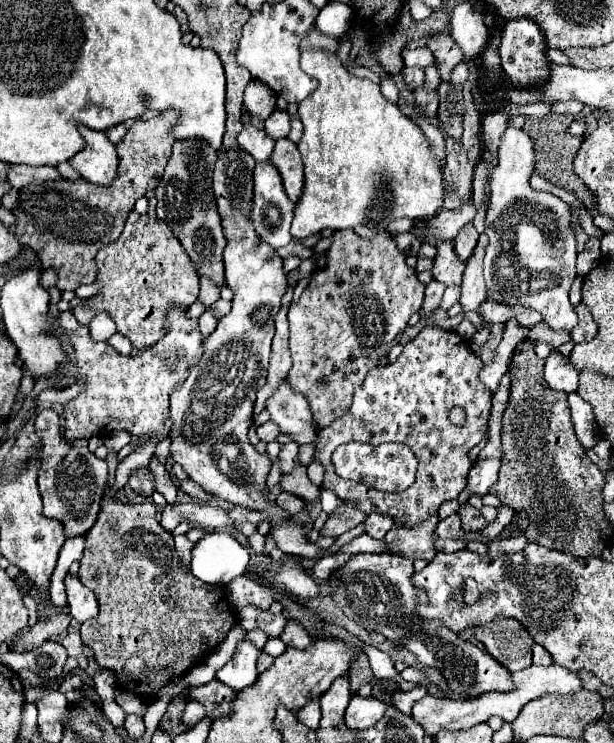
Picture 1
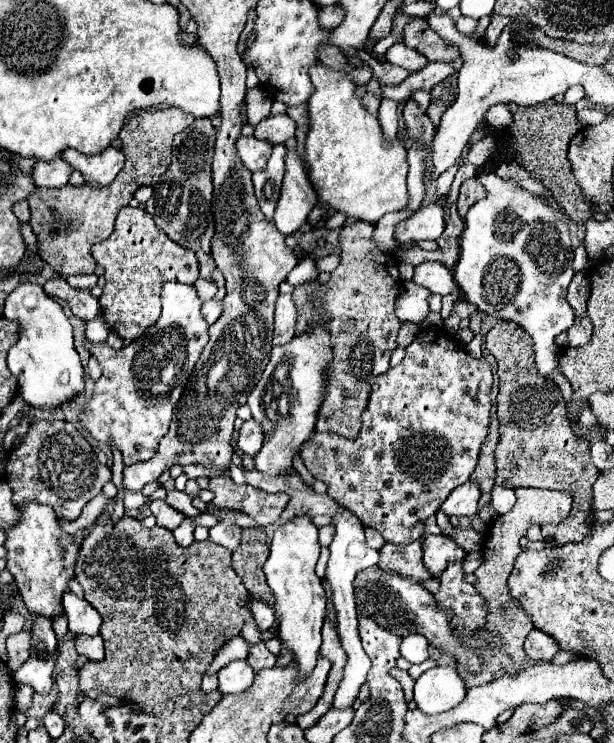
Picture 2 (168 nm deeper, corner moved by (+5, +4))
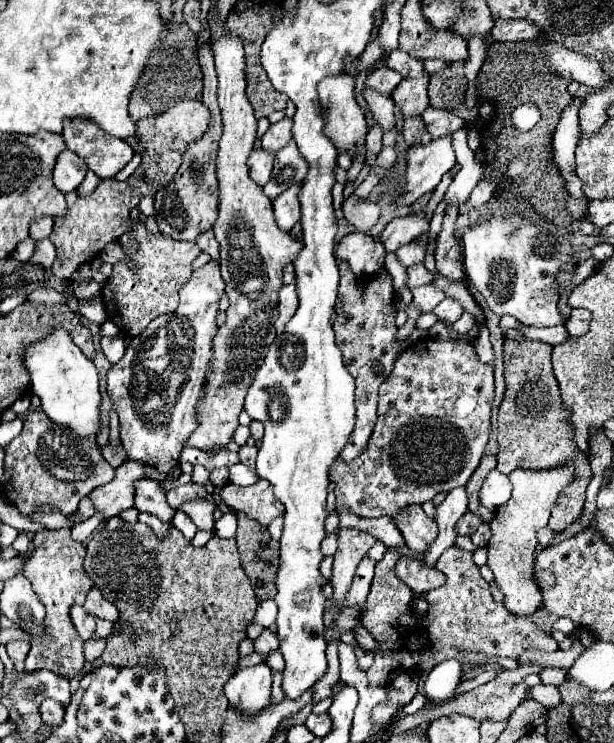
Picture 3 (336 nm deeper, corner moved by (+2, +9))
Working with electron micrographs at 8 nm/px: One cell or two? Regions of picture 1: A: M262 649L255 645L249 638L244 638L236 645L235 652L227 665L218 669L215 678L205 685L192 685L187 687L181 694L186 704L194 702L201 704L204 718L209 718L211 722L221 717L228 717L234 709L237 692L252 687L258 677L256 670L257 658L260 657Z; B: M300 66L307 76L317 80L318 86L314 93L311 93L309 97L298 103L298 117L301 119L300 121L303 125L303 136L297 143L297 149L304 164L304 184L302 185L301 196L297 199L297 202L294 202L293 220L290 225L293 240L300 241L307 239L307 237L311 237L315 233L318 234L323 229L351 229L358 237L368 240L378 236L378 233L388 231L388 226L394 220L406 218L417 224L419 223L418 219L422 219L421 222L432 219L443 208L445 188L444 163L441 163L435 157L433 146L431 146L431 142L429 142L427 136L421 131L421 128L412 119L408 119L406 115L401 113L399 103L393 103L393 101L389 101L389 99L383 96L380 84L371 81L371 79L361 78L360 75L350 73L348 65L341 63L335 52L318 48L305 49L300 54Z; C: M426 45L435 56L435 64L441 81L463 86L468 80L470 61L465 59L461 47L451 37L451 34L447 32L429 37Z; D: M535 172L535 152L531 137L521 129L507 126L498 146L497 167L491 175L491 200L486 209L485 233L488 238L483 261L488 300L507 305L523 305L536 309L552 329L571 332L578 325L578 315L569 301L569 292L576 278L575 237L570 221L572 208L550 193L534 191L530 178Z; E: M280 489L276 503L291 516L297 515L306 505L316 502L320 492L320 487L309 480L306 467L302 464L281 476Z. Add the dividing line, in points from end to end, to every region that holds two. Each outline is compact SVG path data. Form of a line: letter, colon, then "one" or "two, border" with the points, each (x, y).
A: two, border (215, 678), (224, 682), (236, 692)
B: one
C: two, border (464, 60), (461, 60), (452, 69), (448, 78), (449, 81)
D: one
E: two, border (281, 490), (289, 490), (299, 495), (307, 504)

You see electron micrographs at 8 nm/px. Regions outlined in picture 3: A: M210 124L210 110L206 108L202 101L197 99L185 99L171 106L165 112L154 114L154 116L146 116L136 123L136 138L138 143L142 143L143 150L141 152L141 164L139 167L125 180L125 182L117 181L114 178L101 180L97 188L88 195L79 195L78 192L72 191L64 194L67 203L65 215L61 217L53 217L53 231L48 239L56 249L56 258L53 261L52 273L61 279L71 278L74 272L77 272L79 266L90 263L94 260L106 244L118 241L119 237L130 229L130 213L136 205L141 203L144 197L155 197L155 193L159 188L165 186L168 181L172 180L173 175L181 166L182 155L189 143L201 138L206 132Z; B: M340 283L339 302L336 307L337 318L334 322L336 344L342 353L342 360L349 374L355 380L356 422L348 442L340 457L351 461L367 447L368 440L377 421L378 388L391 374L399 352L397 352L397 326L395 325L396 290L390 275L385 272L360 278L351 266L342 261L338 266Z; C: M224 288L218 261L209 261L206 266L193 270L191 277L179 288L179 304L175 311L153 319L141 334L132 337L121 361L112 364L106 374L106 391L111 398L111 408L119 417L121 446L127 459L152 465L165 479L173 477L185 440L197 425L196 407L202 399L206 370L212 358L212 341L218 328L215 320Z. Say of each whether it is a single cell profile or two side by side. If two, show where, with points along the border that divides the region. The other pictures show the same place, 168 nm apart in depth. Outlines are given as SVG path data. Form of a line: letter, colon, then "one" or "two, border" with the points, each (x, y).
A: one
B: one
C: one

